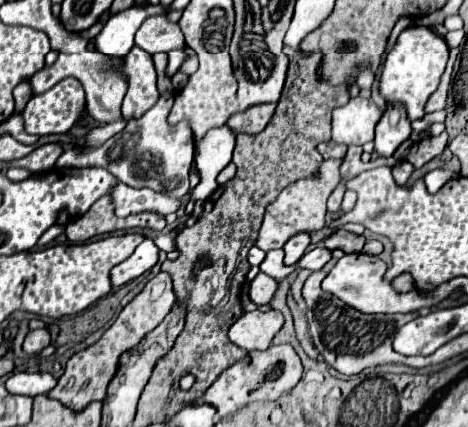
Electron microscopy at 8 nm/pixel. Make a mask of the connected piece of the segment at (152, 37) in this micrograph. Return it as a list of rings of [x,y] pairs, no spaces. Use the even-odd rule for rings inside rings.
[[[148,17],[136,33],[136,45],[146,53],[168,53],[170,49],[184,47],[184,35],[168,17]]]

